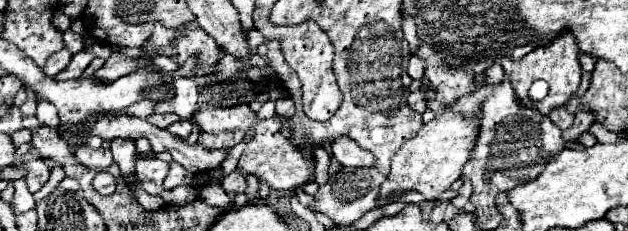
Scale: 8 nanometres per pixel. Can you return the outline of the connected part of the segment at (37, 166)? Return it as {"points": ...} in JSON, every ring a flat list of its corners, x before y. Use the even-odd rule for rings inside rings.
{"points":[[25,154,25,164,23,164,21,168,27,170,27,178,25,178,25,180,27,180,27,184,29,184,31,194,39,192,39,190,47,184,47,180,49,180,49,176,51,176,51,168,49,168,43,160,33,158,31,154]]}

